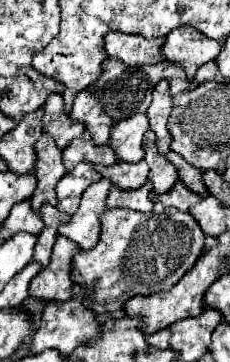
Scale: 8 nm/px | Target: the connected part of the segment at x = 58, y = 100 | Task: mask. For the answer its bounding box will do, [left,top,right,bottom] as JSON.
[44,94,84,148]

